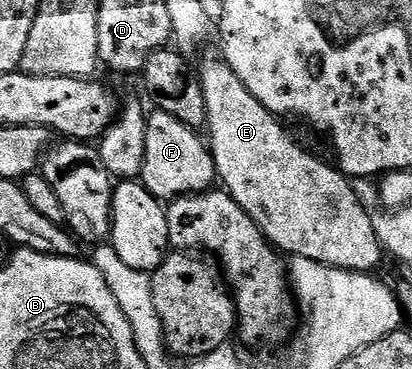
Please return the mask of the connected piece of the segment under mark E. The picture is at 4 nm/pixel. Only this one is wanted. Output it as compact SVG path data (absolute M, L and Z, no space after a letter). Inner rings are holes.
M214 57L214 59L203 60L201 63L201 71L199 70L199 80L202 89L201 99L203 103L205 103L205 115L209 118L207 143L213 152L213 164L217 166L217 174L220 182L223 184L224 190L228 191L229 196L233 198L259 226L261 226L261 232L265 234L265 238L273 244L278 252L284 253L289 257L307 257L311 261L323 264L324 267L342 267L345 271L368 272L370 270L369 251L378 250L379 244L375 230L374 216L372 214L369 216L368 213L365 212L365 207L361 204L361 199L357 196L356 189L353 188L356 186L354 186L346 176L342 175L336 166L330 165L330 167L328 167L323 160L316 159L309 151L304 151L304 149L281 128L282 120L278 118L278 116L270 113L270 111L245 88L239 81L239 77L235 77L235 73L226 65L224 59Z

